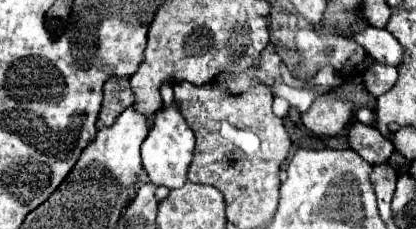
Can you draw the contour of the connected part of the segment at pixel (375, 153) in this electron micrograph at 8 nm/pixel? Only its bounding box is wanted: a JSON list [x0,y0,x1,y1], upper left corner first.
[348,122,394,164]

